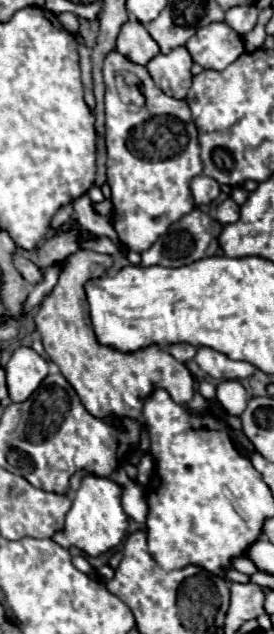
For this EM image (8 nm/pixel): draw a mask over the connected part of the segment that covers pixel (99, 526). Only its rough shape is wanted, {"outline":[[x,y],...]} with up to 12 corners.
{"outline":[[86,475],[52,539],[98,557],[126,537],[114,481]]}

